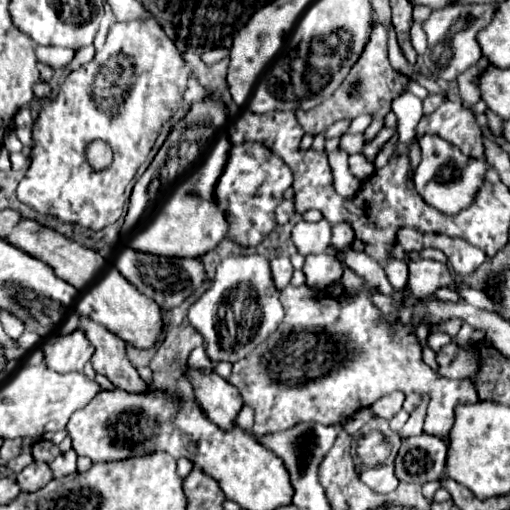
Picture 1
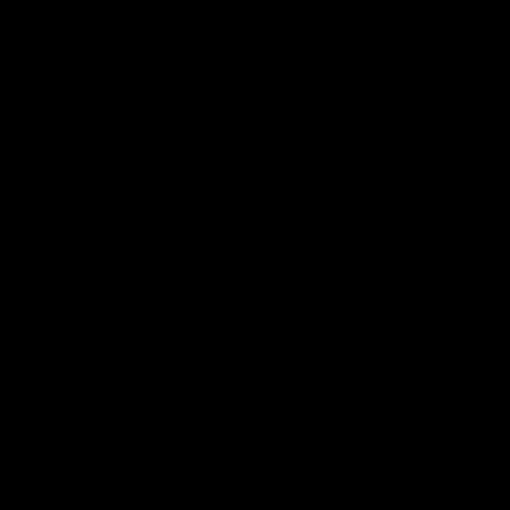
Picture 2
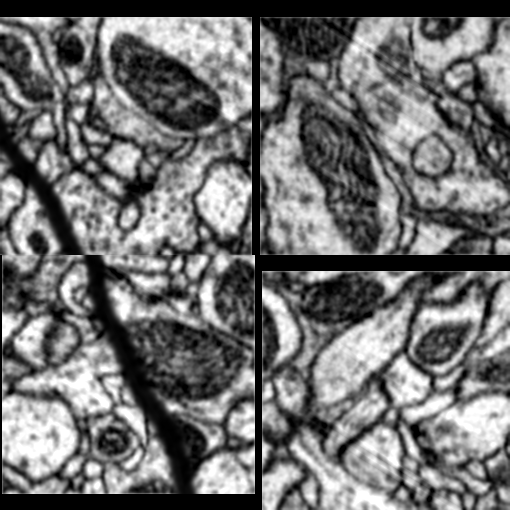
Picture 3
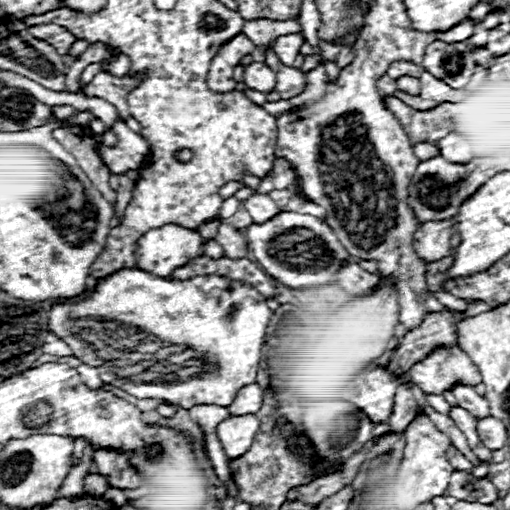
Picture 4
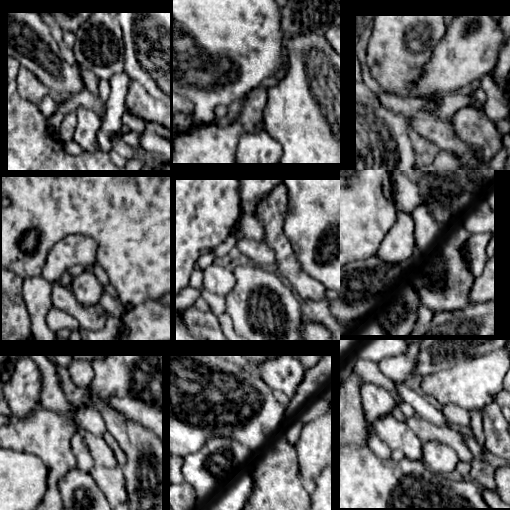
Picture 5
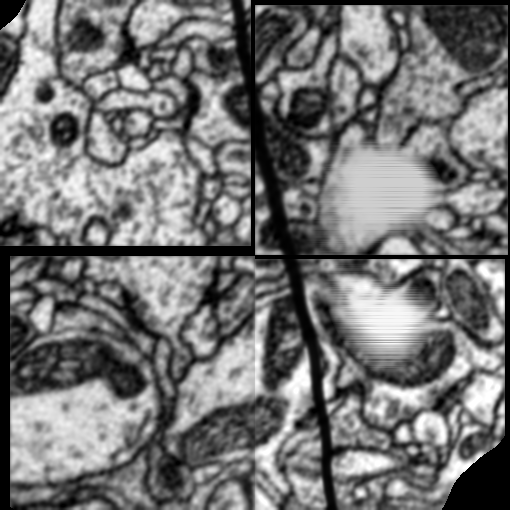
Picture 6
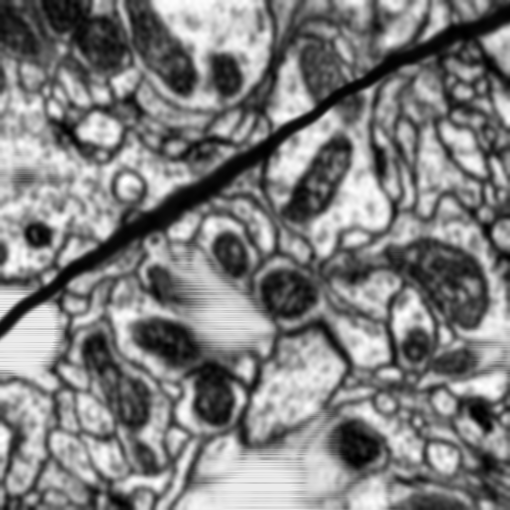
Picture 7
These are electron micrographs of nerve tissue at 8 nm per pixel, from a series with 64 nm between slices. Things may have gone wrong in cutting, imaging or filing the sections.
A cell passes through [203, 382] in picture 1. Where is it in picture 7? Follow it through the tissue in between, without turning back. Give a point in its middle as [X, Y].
[223, 456]

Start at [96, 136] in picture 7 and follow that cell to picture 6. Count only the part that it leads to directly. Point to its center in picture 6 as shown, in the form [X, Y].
[71, 268]

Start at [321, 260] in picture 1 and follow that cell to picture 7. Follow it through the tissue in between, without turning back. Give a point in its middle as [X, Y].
[28, 183]

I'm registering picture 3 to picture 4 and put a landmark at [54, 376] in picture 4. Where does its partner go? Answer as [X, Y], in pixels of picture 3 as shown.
[355, 65]

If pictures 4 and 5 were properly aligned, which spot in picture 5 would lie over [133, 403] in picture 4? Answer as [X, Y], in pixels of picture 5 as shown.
[417, 147]

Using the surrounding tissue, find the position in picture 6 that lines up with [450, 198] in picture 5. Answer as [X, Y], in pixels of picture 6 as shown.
[351, 432]

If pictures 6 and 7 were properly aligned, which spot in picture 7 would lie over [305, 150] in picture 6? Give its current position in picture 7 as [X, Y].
[236, 374]

